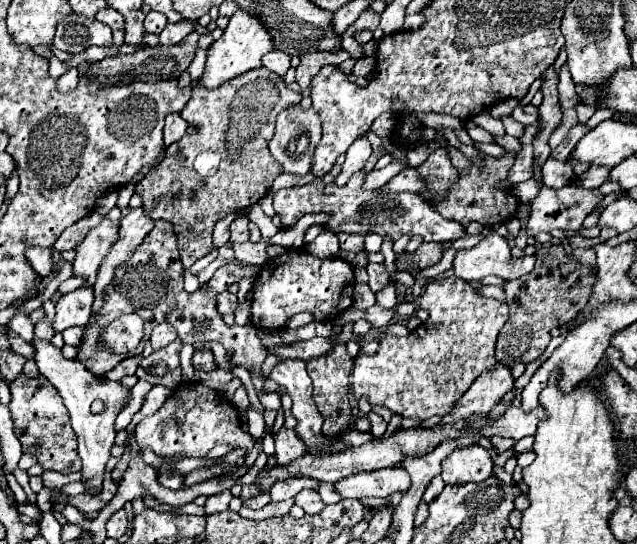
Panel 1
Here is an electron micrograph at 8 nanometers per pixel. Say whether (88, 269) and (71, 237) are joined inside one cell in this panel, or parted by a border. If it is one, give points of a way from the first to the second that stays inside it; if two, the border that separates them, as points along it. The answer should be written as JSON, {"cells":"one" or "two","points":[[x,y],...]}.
{"cells":"two","points":[[76,249],[83,242],[84,237],[93,228],[96,228],[96,225],[99,225],[104,217]]}

